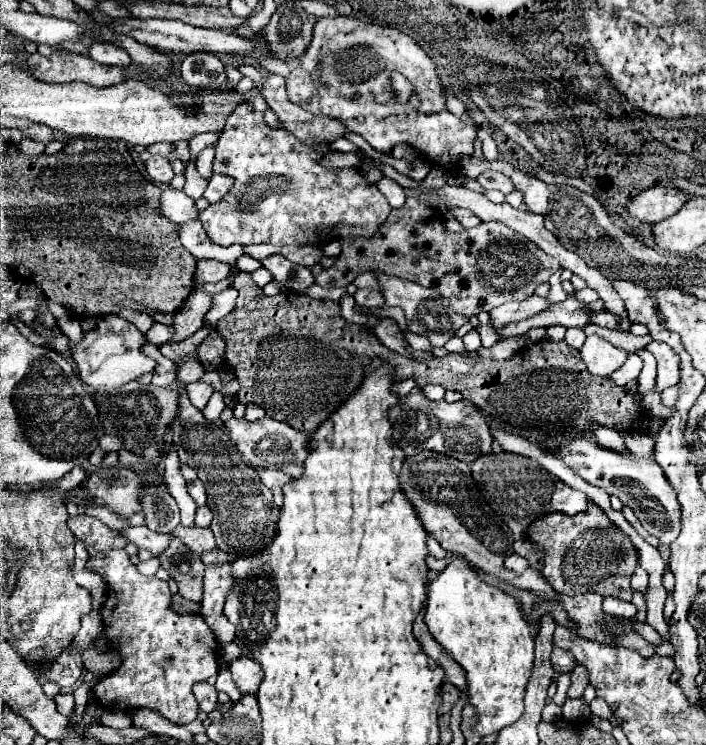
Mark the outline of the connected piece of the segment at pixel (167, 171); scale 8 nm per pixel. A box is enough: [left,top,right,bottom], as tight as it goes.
[146,155,174,183]

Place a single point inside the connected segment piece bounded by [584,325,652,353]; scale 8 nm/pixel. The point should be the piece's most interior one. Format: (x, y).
(623, 339)

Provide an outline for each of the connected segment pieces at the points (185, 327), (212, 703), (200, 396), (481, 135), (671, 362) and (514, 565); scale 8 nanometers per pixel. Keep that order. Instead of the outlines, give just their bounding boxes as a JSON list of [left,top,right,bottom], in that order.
[[170,289,214,341],[194,681,218,713],[186,383,214,409],[477,128,498,162],[646,341,678,393],[504,555,528,573]]

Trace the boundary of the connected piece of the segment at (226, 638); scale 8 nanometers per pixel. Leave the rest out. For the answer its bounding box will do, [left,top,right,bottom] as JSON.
[202,563,234,647]

